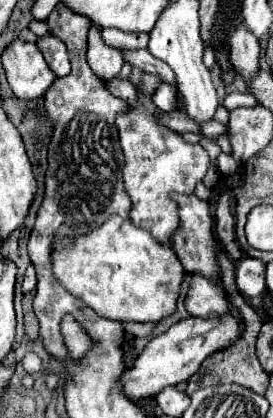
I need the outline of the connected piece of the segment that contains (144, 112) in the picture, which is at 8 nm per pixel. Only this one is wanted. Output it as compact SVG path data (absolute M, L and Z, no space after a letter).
M143 73L141 83L137 85L137 103L131 105L127 113L117 115L115 125L119 129L121 149L125 155L123 183L133 203L129 219L135 227L149 231L153 239L171 249L173 237L181 223L179 203L171 195L193 195L195 185L201 183L209 171L209 155L201 145L187 143L179 133L159 123L161 109L153 103L153 93L159 89L159 85L163 85L159 75Z

